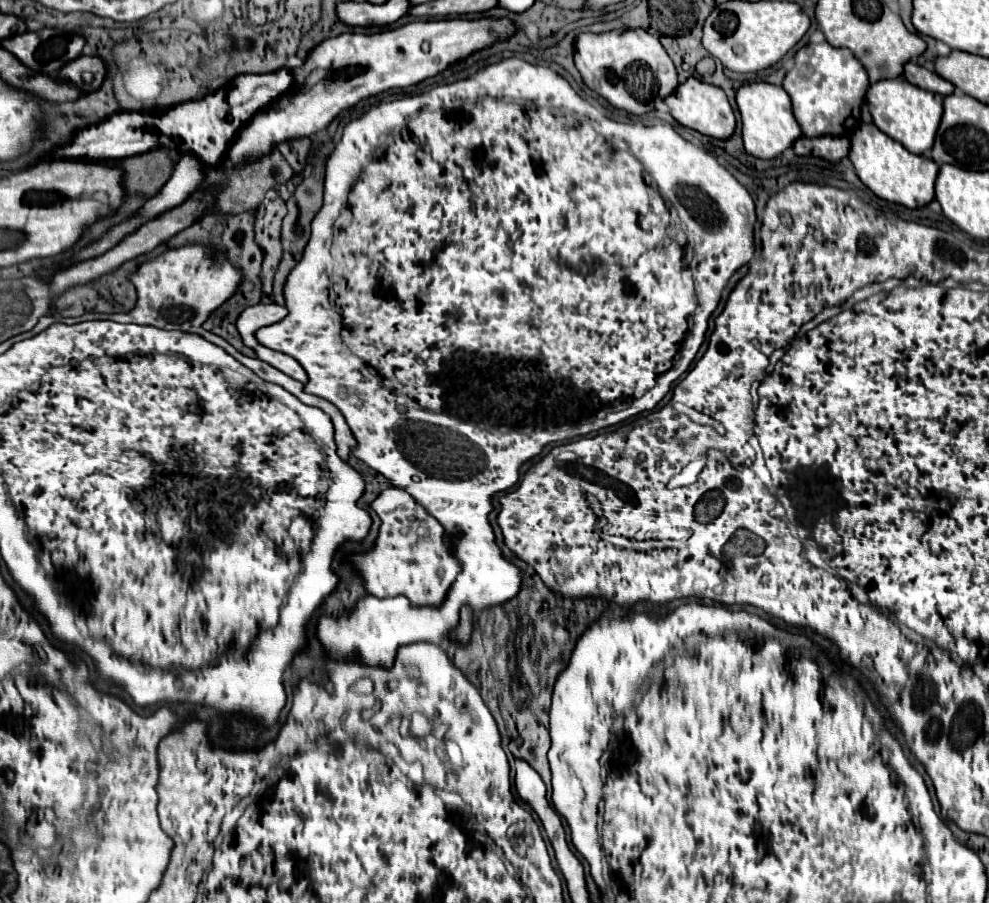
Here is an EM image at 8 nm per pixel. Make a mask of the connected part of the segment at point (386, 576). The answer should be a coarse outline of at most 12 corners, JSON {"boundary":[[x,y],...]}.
{"boundary":[[383,490],[367,592],[441,604],[461,570],[407,492]]}

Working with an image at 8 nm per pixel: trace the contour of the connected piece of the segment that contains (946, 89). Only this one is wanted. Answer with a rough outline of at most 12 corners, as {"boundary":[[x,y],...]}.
{"boundary":[[907,62],[903,78],[917,88],[947,96],[953,84],[919,64]]}

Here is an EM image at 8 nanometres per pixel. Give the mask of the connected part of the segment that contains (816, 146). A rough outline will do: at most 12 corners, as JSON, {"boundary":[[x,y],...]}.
{"boundary":[[797,138],[793,152],[839,162],[849,154],[849,138]]}

